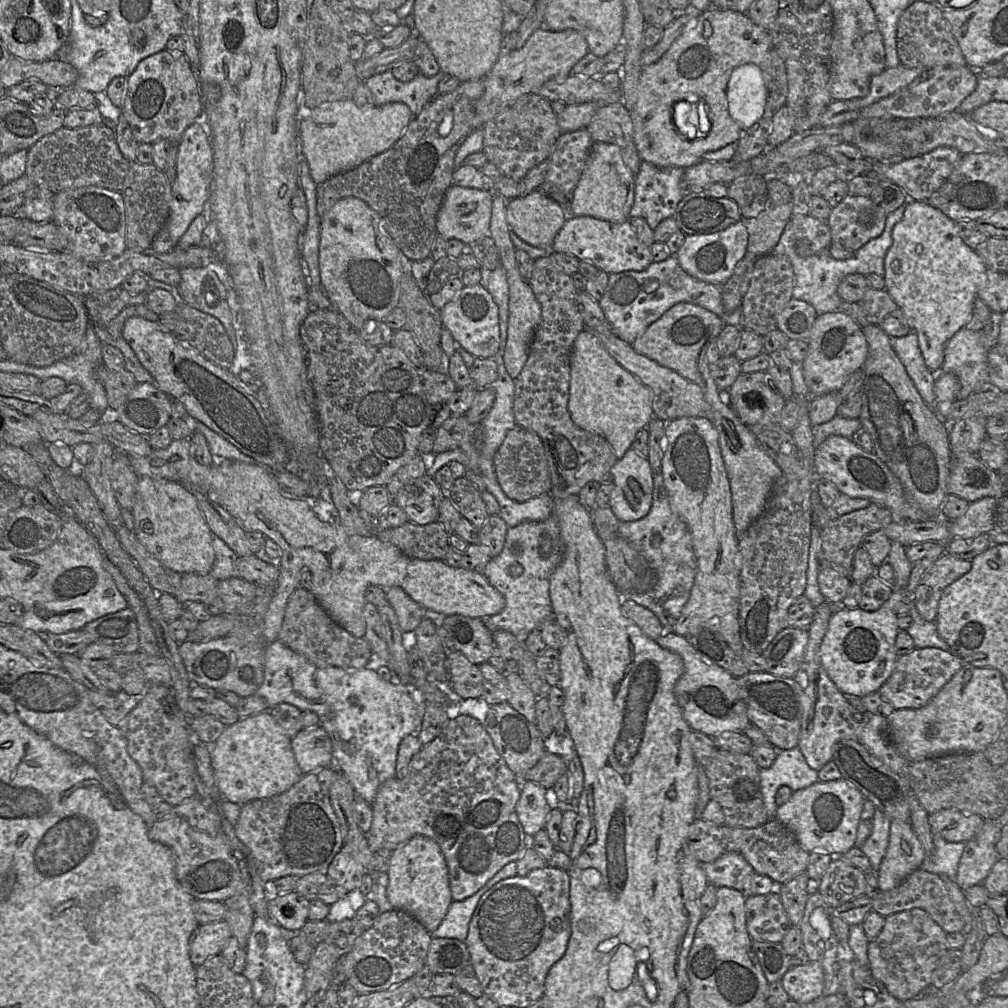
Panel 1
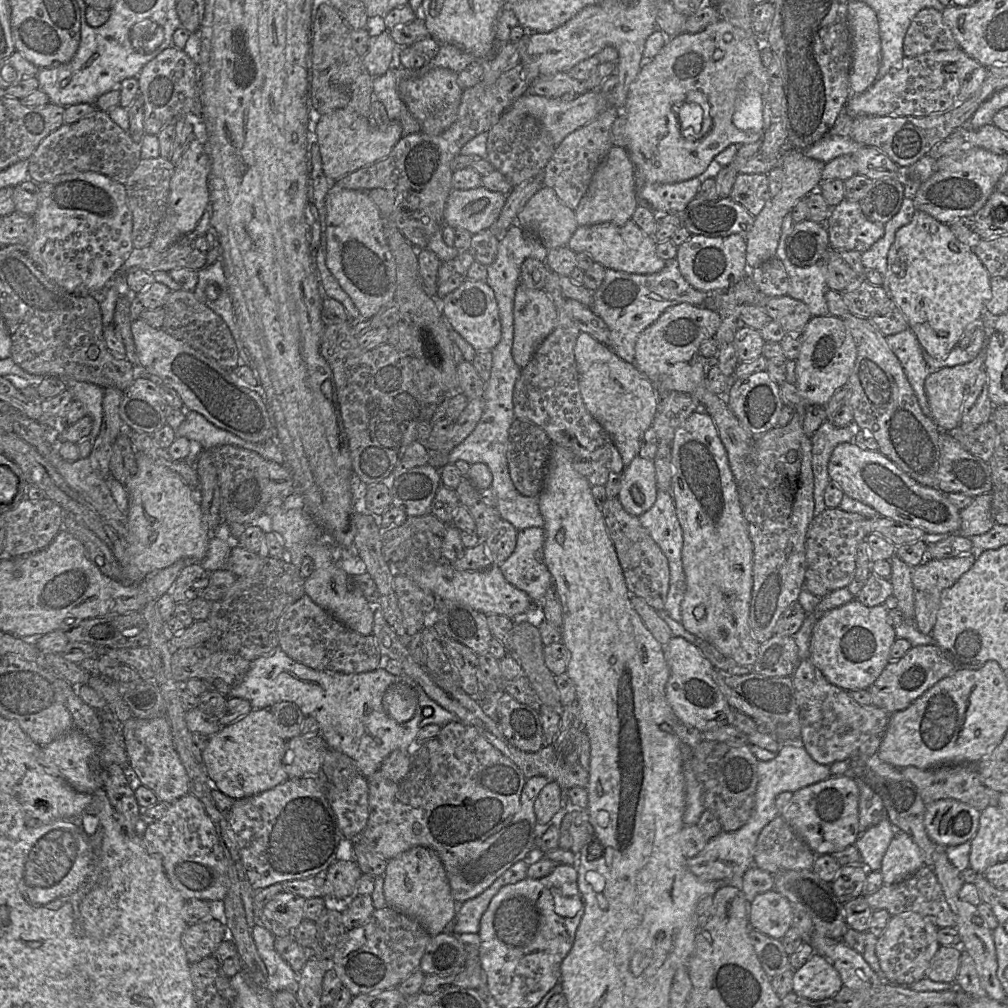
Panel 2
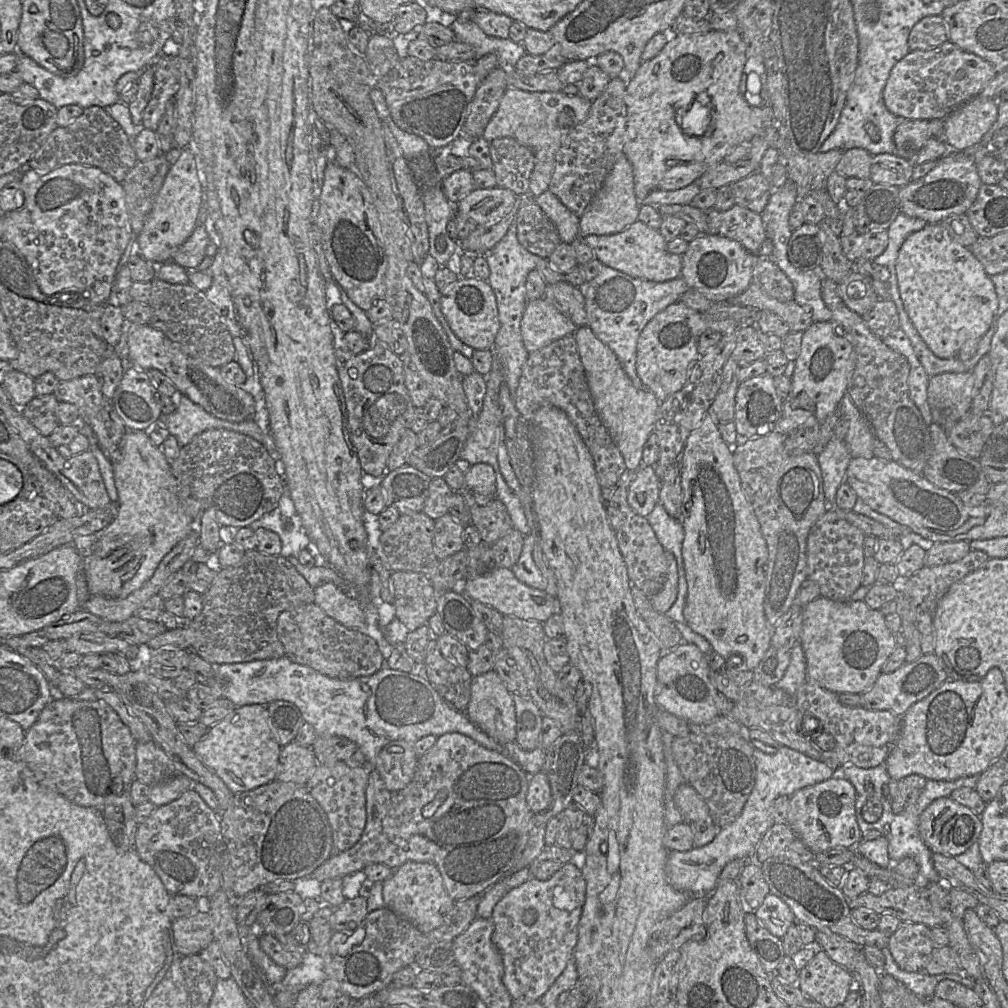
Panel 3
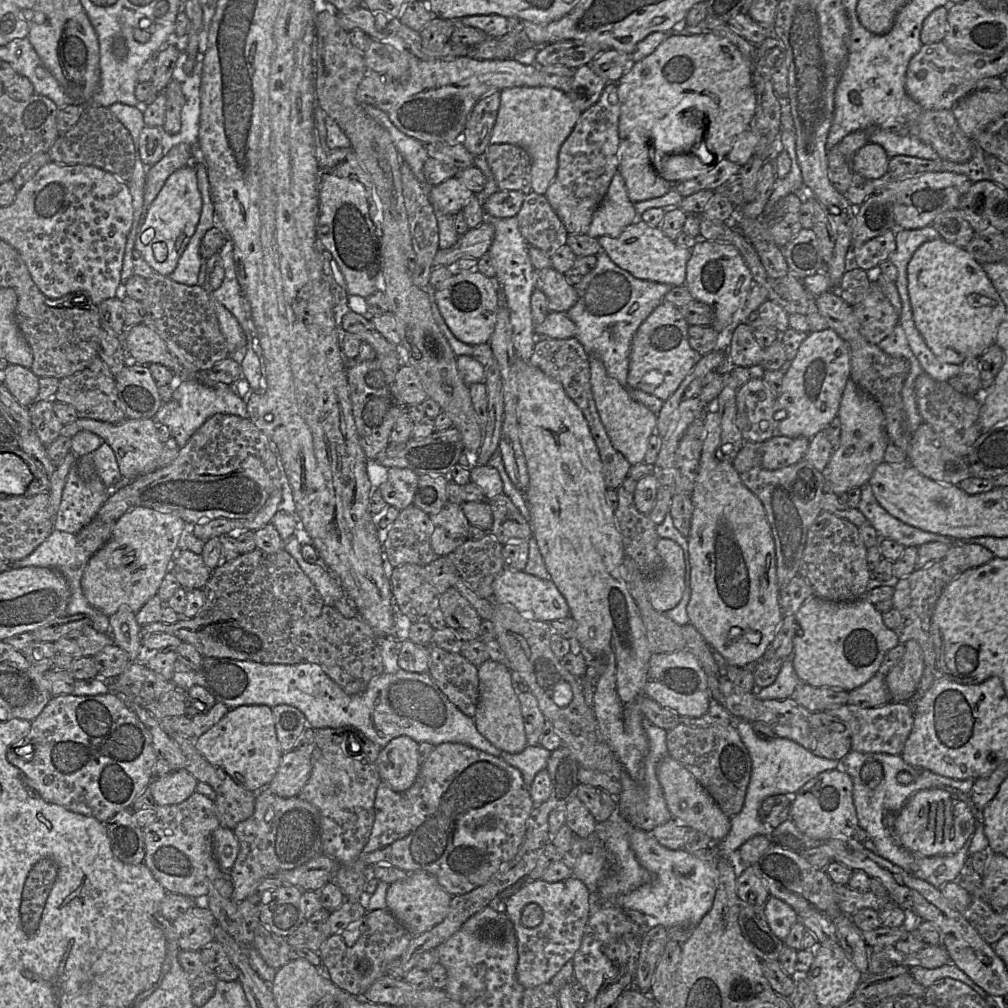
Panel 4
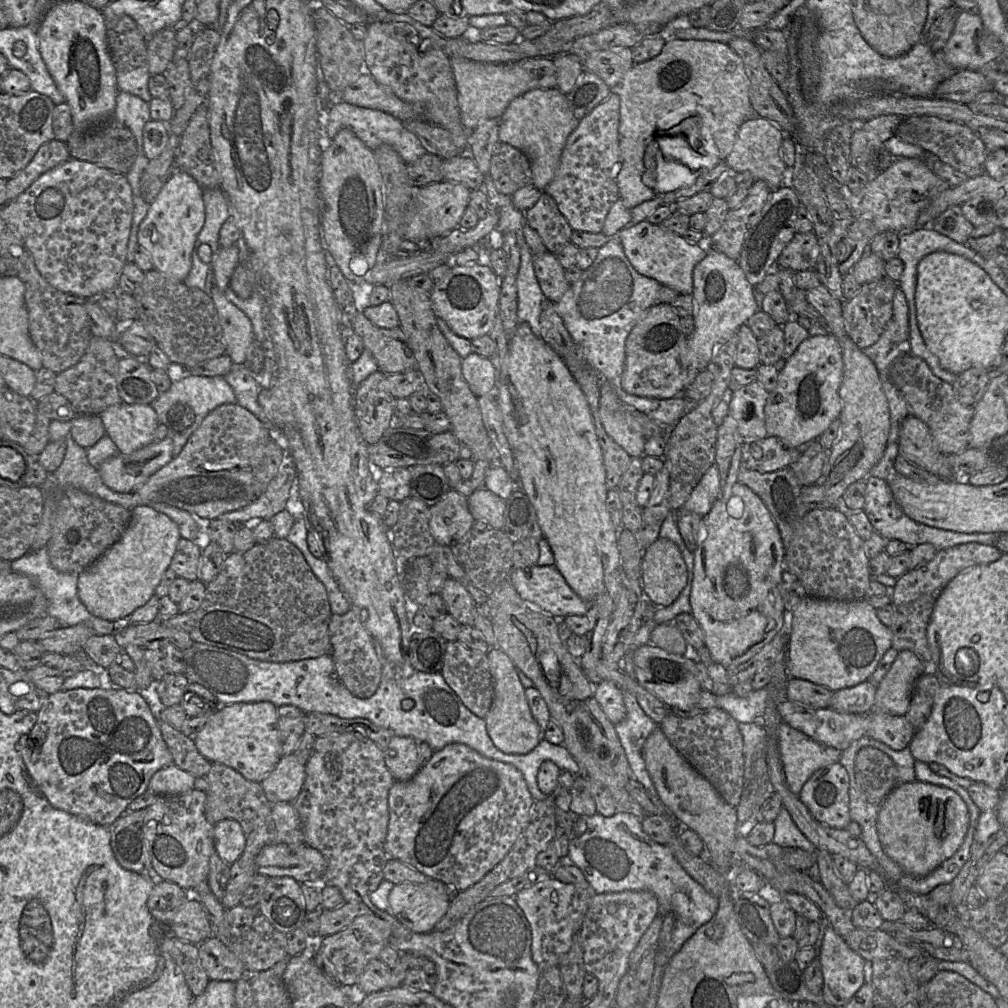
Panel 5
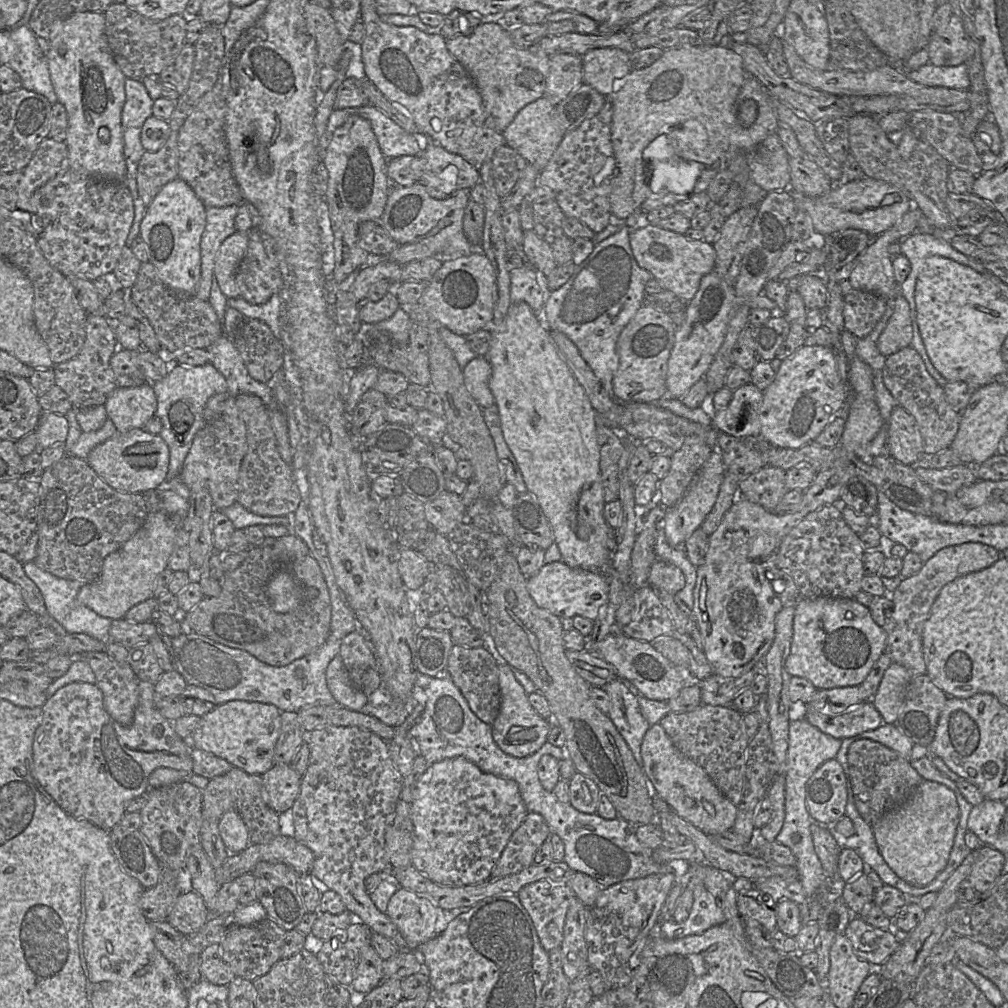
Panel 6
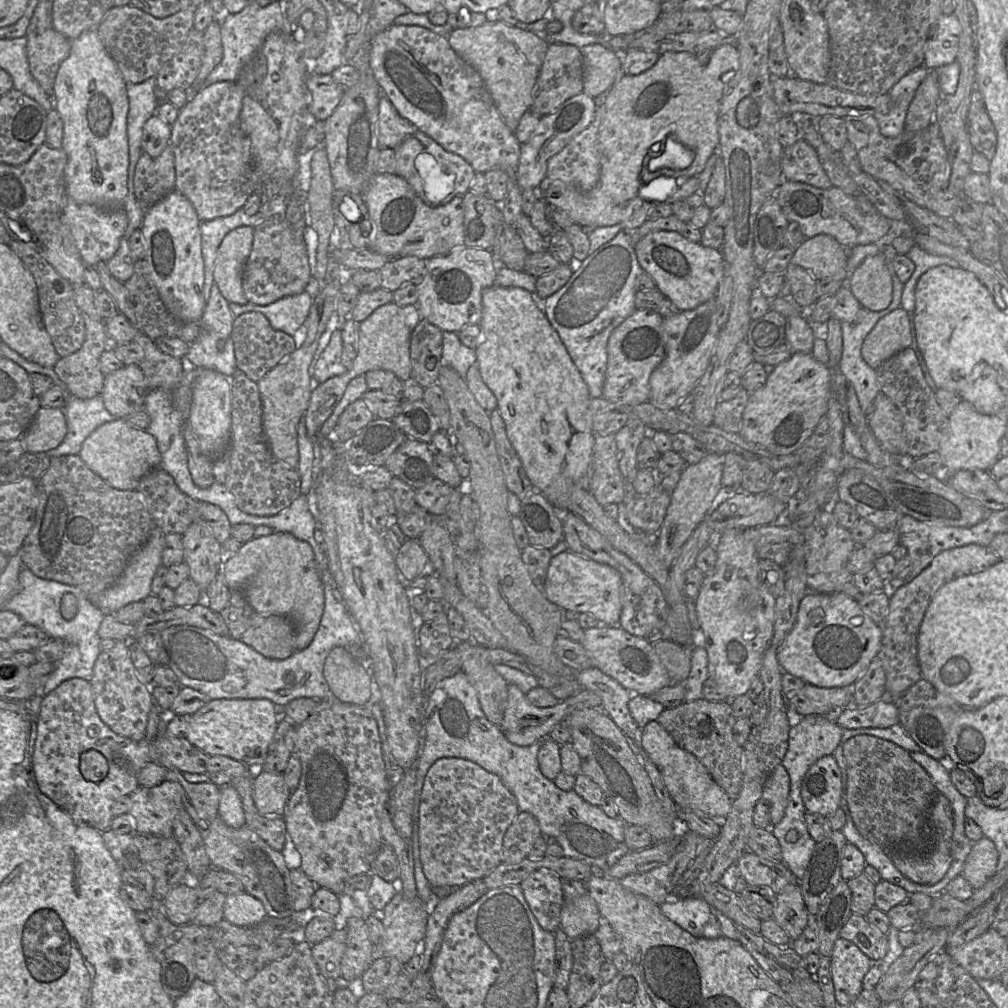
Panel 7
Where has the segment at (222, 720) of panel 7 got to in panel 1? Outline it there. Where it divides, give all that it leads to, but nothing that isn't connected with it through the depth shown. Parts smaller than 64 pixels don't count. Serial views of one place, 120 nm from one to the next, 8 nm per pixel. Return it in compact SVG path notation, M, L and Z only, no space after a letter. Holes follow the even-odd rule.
M270 710L226 726L210 746L216 785L223 799L244 805L252 800L269 798L289 790L303 776L291 741L292 738L276 722Z

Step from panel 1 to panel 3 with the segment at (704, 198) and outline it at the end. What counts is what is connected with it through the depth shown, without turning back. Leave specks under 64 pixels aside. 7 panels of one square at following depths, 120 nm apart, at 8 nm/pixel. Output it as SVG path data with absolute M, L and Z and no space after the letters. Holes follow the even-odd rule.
M735 204L727 211L714 208L705 211L708 232L739 242L749 253L760 254L767 239L760 214Z

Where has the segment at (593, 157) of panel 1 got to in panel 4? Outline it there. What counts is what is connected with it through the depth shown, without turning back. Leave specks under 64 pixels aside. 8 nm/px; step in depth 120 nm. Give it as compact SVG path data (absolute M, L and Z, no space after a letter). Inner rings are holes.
M618 171L612 178L606 195L593 214L587 234L590 237L617 237L625 227L639 217L628 197L624 178Z

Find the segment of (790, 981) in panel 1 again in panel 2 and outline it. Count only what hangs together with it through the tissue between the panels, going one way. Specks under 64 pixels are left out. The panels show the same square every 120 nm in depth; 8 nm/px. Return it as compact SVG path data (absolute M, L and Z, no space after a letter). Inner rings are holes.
M814 953L800 968L794 970L793 992L810 1000L824 1000L837 994L843 983L833 964Z

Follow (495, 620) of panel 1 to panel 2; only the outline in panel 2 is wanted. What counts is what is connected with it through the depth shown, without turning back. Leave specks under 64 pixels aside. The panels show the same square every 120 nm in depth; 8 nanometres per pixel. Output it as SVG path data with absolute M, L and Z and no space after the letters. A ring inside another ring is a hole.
M541 527L518 531L513 553L499 568L506 581L524 591L533 604L541 604L547 590L553 586L543 556L545 531Z

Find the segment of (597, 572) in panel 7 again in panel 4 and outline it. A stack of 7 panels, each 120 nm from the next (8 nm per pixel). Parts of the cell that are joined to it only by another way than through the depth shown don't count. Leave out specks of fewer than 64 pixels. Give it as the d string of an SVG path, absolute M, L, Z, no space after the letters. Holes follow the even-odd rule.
M504 569L493 582L493 602L512 604L521 614L534 620L552 622L570 615L569 606L550 579L540 579L524 571Z

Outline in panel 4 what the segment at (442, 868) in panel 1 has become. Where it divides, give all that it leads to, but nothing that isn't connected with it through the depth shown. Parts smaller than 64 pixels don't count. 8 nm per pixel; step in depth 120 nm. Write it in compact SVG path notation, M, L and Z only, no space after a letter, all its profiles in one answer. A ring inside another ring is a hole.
M415 871L408 873L408 876L390 884L387 895L387 909L397 920L413 935L418 936L431 930L441 923L449 912L452 895L449 894L433 875Z

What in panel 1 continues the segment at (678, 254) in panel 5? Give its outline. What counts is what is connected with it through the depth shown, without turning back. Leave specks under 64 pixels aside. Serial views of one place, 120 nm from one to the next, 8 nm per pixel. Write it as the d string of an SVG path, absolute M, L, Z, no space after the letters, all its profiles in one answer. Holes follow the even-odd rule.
M569 215L554 238L551 252L573 255L608 274L628 270L643 271L653 262L650 247L639 241L629 220L612 223L590 216Z

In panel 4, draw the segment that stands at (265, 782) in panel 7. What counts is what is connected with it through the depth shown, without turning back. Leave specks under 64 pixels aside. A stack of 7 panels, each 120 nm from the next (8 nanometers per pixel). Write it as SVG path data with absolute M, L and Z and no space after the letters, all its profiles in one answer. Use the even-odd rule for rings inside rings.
M296 750L285 752L275 776L266 788L280 797L299 796L310 777L312 767L312 756L305 756Z

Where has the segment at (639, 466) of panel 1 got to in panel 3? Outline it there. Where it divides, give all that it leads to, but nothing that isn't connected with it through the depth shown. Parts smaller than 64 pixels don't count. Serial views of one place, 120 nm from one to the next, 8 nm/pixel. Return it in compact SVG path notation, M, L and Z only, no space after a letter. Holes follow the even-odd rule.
M641 465L627 488L627 502L640 516L647 517L659 502L660 480L653 466Z

